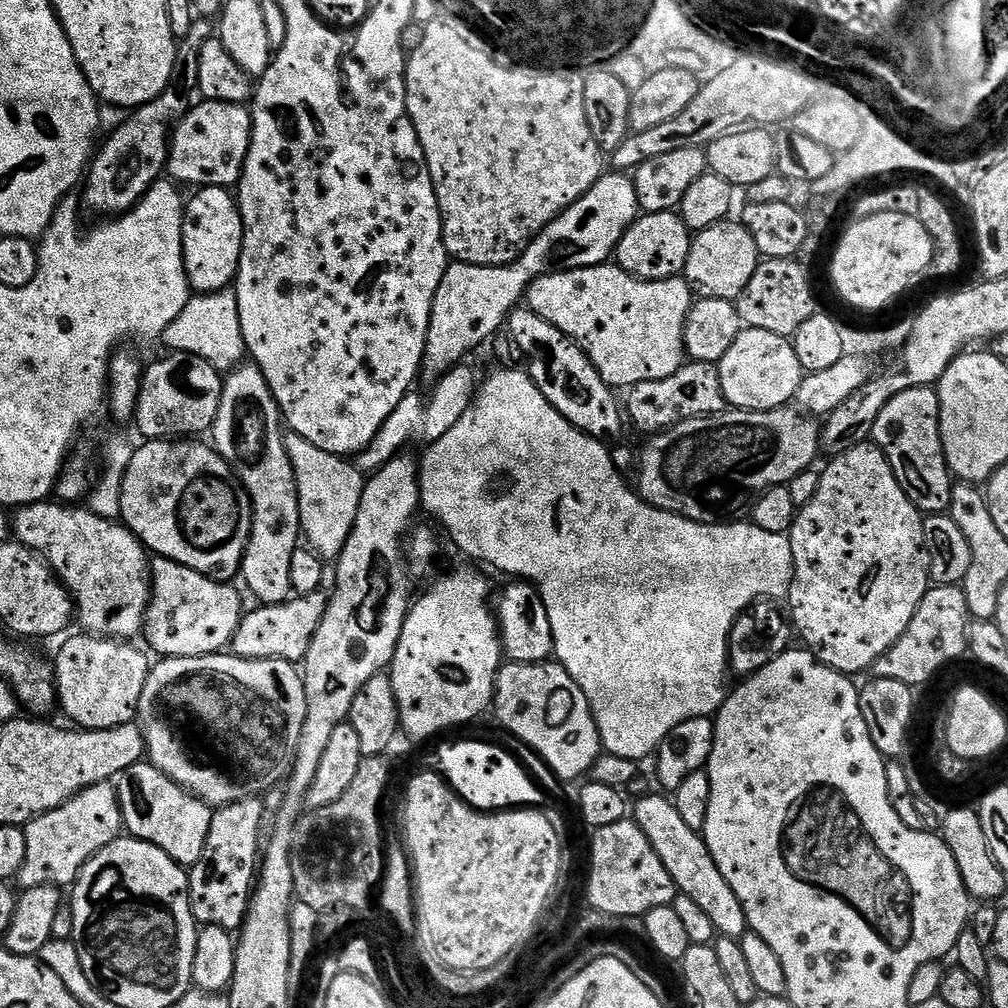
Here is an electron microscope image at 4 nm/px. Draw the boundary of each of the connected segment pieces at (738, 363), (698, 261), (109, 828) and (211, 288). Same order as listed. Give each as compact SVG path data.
M767 334L756 339L760 340L736 340L720 360L718 367L725 401L733 409L746 412L769 412L791 405L806 375L804 367L798 362L798 354L794 354L787 339Z
M729 218L693 235L690 258L686 258L682 276L697 297L709 296L734 302L738 294L742 294L746 282L754 278L754 270L760 265L761 259L758 246L754 246L754 238L750 238L750 230Z
M115 783L95 784L82 790L64 804L35 816L23 825L26 838L26 858L22 870L14 878L21 889L54 884L71 886L90 857L98 850L119 840L124 828L122 810L118 802Z
M201 187L184 205L182 250L188 283L197 293L221 292L236 279L244 241L244 223L240 206L228 188Z

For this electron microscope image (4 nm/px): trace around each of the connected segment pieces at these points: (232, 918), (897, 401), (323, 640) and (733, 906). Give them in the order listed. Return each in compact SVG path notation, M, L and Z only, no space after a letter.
M260 798L239 800L213 811L210 834L206 834L204 856L197 864L191 865L188 872L188 897L197 925L218 926L231 933L244 927L244 918L250 907L250 897L258 880L258 857L262 852L260 823L263 822L264 816L266 817L266 804Z
M935 387L903 390L890 398L874 422L871 439L890 462L898 486L906 490L906 498L910 498L921 513L944 514L951 509L954 477L944 457L944 443L940 437L940 393Z
M408 454L386 462L367 477L358 518L342 554L334 561L336 589L327 597L324 617L302 661L308 709L290 773L290 780L300 786L314 782L330 734L348 720L358 690L391 665L414 596L408 581L409 561L405 549L400 549L400 539L404 531L406 536L408 523L420 507L418 464Z
M644 796L634 804L636 825L650 838L650 846L654 846L654 854L662 858L662 866L666 866L666 874L676 884L679 895L692 899L697 906L714 922L717 933L739 940L749 931L746 910L742 910L742 902L738 902L738 894L730 890L730 882L722 878L722 870L714 862L710 850L706 846L703 835L690 826L678 815L675 803L664 796Z

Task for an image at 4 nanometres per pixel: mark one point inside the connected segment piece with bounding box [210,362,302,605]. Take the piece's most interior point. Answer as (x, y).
(248, 433)

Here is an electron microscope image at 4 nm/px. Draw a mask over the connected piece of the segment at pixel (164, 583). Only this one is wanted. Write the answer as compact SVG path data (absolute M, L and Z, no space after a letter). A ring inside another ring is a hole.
M156 556L150 564L150 579L152 590L148 601L148 608L144 612L143 639L148 639L148 644L160 658L170 656L215 656L223 653L231 645L234 634L240 625L242 607L240 596L232 589L233 585L204 576L198 570L190 570L164 556Z

